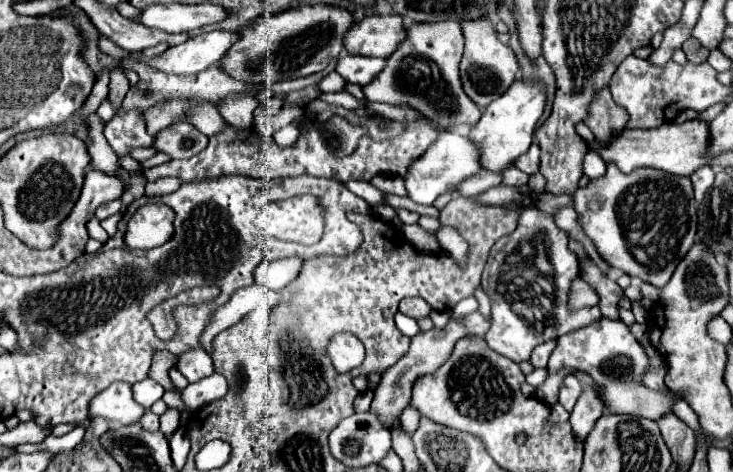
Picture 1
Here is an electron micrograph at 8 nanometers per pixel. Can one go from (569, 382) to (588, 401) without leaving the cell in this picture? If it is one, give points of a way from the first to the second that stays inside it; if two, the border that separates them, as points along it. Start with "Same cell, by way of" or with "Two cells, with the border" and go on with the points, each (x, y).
Two cells, with the border (570, 413), (573, 411), (576, 401), (578, 400), (578, 397), (582, 394), (582, 389), (584, 386)

